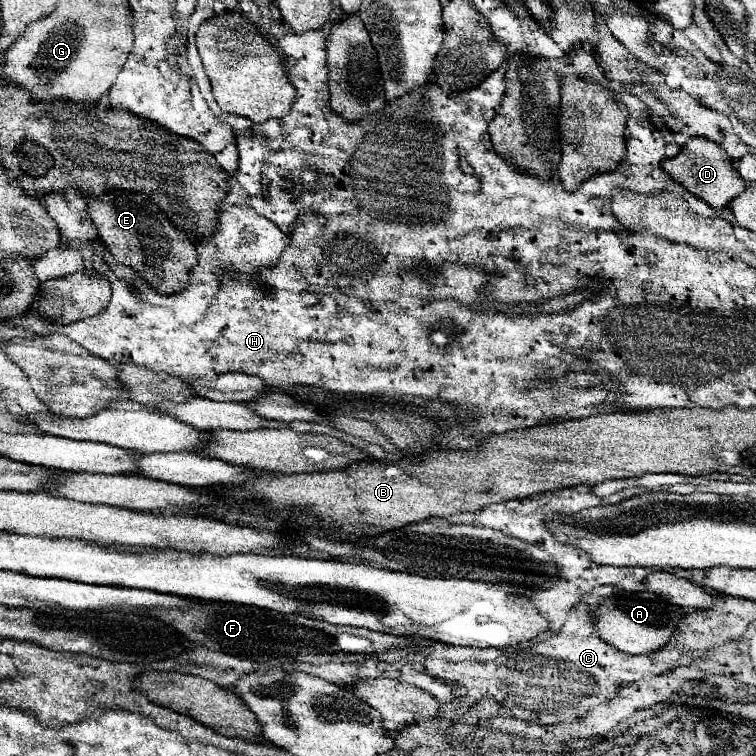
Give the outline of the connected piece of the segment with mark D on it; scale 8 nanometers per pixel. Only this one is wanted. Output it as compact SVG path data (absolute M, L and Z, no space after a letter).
M691 137L687 141L687 145L683 145L675 157L663 159L661 167L675 181L685 185L687 191L695 193L697 197L701 197L703 201L707 201L715 209L721 209L727 203L731 203L733 197L743 193L747 187L747 183L739 177L733 161L727 157L727 153L723 153L723 149L719 149L719 145L715 145L713 141L707 141L705 137Z

